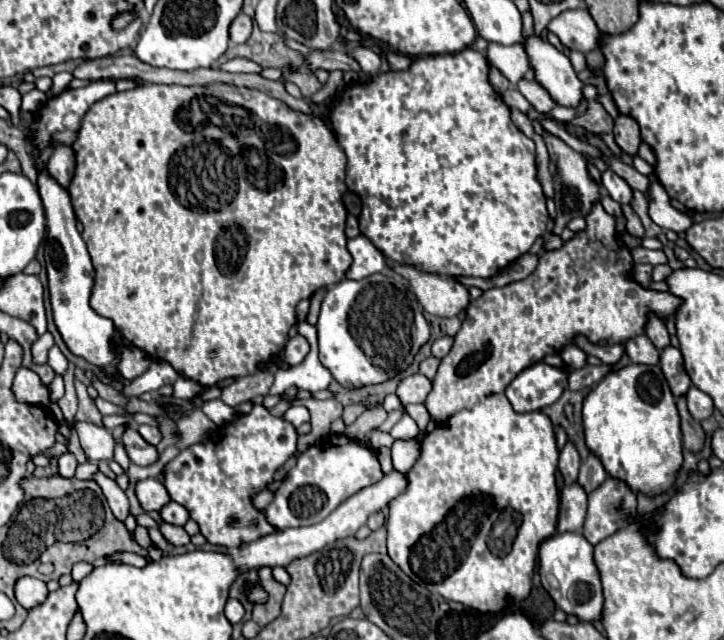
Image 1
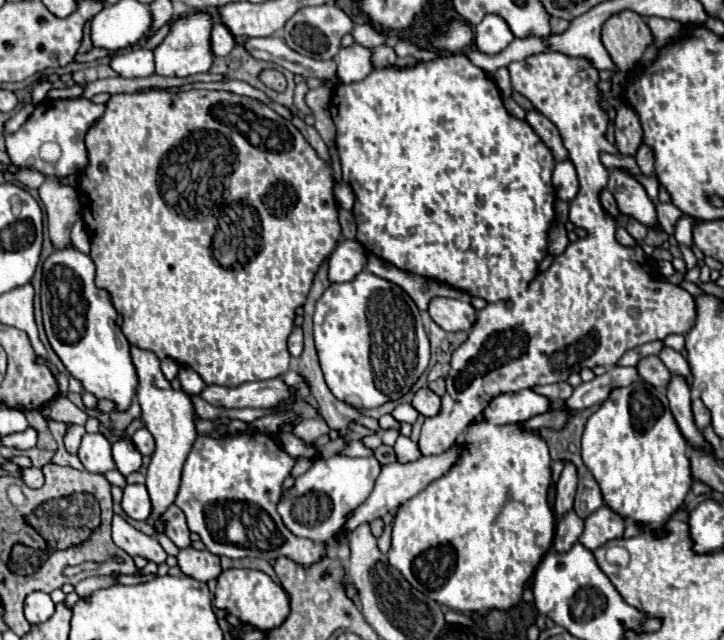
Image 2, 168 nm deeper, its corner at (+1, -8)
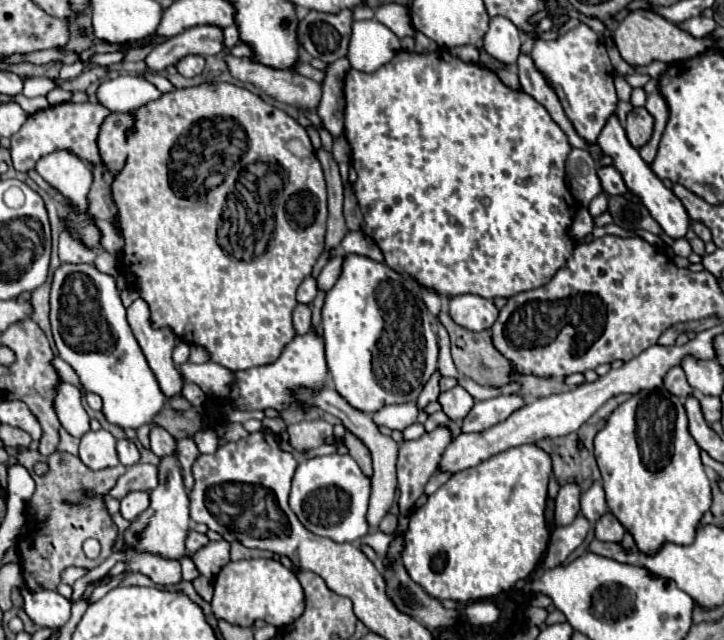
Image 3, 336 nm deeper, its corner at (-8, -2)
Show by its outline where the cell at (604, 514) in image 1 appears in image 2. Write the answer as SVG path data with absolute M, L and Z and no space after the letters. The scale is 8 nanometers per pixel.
M601 506L599 510L595 510L587 520L585 520L585 530L579 538L579 542L589 548L595 550L599 546L603 546L609 540L621 538L625 530L623 518L619 514L615 514L609 506Z

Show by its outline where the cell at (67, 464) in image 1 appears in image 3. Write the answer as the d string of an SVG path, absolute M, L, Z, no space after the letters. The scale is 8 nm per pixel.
M60 382L58 394L54 400L54 408L58 414L60 424L66 428L68 434L82 438L90 430L90 418L80 402L82 392L68 382Z

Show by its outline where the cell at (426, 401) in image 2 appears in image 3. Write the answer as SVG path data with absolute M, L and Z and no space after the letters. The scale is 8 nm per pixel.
M454 386L452 390L448 390L448 392L442 392L440 396L438 396L438 402L440 402L440 406L442 406L442 410L444 410L444 414L450 418L450 420L454 420L454 422L462 422L464 420L464 416L472 410L472 396L462 388L462 386Z

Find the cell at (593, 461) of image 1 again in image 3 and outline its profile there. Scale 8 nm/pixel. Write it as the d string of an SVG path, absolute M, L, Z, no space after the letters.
M594 482L584 494L582 494L582 514L590 520L596 522L602 514L608 512L606 506L606 496L604 496L604 488L600 482Z

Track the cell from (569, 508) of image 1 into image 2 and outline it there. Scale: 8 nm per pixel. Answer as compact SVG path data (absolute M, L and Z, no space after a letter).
M571 510L563 518L557 520L555 526L555 538L553 538L553 550L567 552L581 536L583 532L583 520Z

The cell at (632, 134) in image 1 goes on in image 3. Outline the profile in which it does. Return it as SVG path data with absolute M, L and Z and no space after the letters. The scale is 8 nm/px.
M634 108L626 120L626 136L634 148L642 148L652 136L654 118L646 108Z

